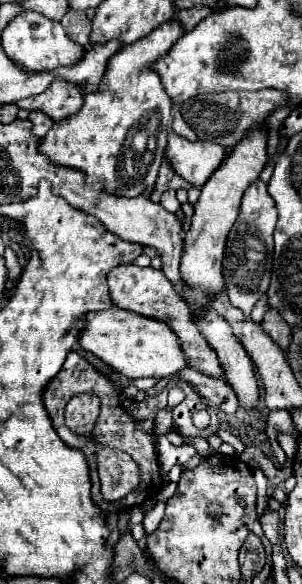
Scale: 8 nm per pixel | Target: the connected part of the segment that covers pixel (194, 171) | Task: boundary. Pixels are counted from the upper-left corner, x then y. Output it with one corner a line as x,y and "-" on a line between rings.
170,132
168,136
166,160
170,168
194,186
202,186
220,166
226,154
228,148
214,142
190,142
176,132

